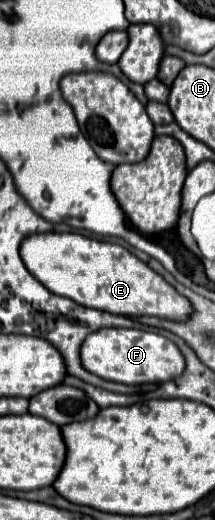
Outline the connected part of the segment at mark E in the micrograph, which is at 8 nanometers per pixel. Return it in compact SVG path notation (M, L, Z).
M36 234L20 246L20 256L36 280L50 292L70 298L86 308L118 316L156 316L184 322L192 316L192 304L178 294L158 272L118 244L98 242L80 234Z

